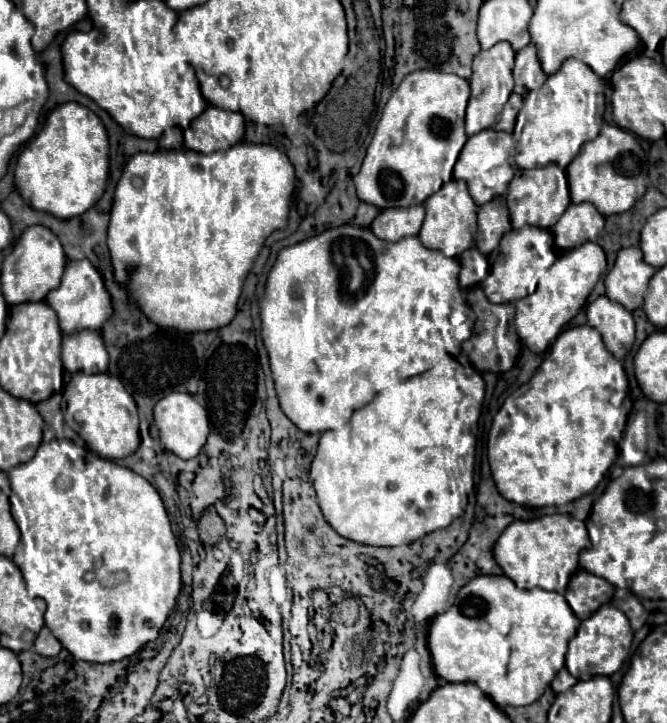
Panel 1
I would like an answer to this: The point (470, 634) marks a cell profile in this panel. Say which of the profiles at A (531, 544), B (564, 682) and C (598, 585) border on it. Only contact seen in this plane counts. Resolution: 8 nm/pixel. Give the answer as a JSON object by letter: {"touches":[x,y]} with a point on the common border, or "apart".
{"A":{"touches":[531,588]},"B":{"touches":[554,677]},"C":{"touches":[572,610]}}

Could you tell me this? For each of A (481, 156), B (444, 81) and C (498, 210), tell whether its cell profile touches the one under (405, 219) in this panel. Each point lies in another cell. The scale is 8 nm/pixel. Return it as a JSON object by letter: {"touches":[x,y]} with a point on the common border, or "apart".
{"A":"apart","B":{"touches":[401,206]},"C":"apart"}

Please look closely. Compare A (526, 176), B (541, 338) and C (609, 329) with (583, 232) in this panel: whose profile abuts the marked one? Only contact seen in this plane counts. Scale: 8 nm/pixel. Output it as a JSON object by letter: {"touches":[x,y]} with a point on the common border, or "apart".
{"A":{"touches":[560,215]},"B":{"touches":[577,246]},"C":"apart"}

